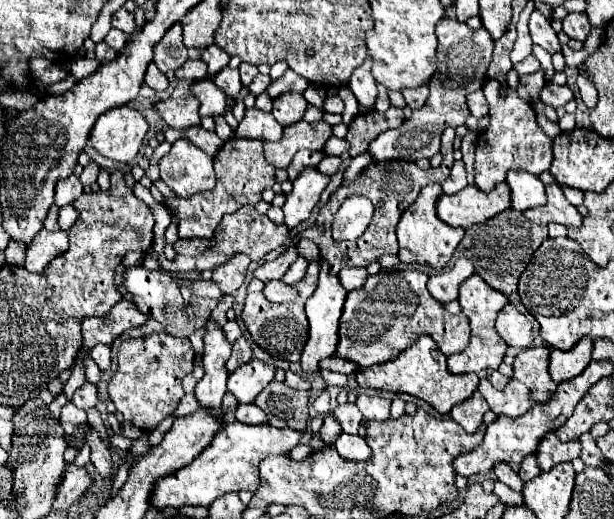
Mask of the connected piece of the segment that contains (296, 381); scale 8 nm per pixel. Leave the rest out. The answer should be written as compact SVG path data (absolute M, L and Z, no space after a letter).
M286 371L286 381L284 383L294 387L294 389L310 389L310 383L304 377L300 377L300 375L292 373L292 371Z

